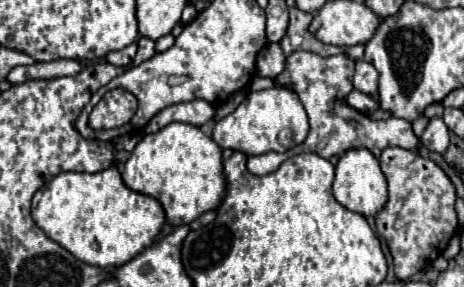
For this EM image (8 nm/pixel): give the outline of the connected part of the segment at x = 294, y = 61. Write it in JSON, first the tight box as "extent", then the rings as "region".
{"extent":[248,51,420,175],"region":[[[294,51],[294,53],[286,55],[286,71],[282,71],[282,75],[276,75],[274,83],[278,87],[282,85],[286,89],[292,89],[298,95],[300,103],[304,105],[304,109],[310,117],[310,133],[302,145],[298,145],[286,153],[270,151],[270,153],[248,157],[248,171],[254,175],[268,175],[268,173],[276,171],[282,161],[286,161],[288,157],[292,157],[296,153],[316,153],[324,159],[330,159],[334,155],[344,155],[348,149],[354,149],[354,147],[366,147],[376,157],[386,147],[402,147],[402,149],[418,151],[420,141],[414,135],[414,131],[406,119],[390,117],[386,121],[376,121],[346,103],[346,95],[354,89],[352,75],[354,75],[354,61],[348,59],[346,55],[320,57],[310,51]]]}

